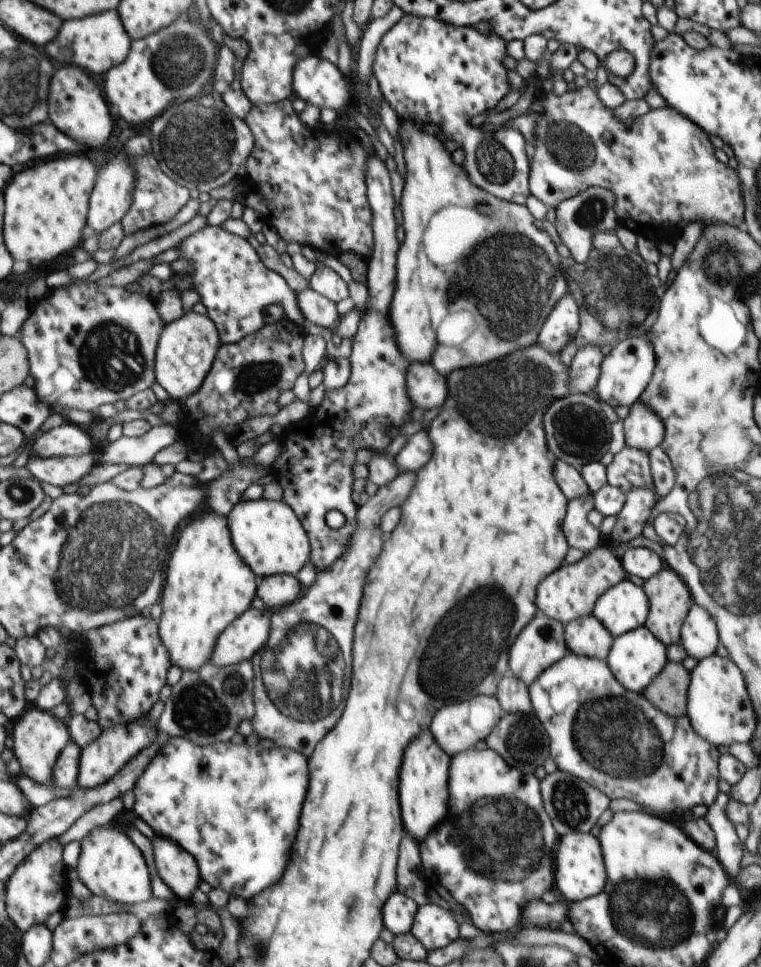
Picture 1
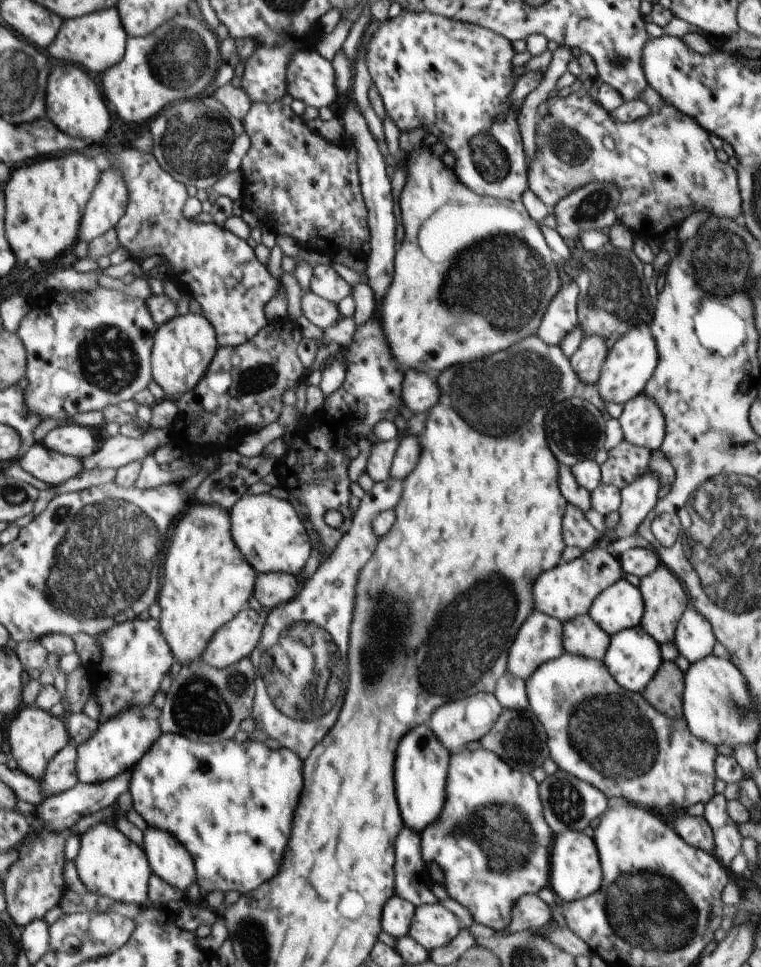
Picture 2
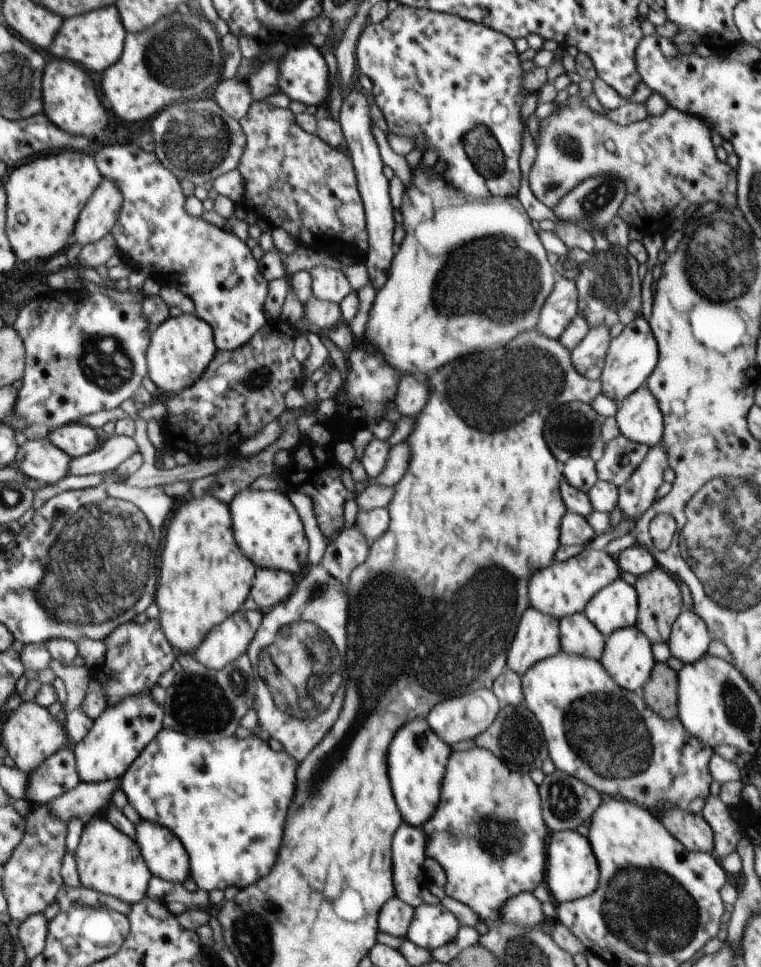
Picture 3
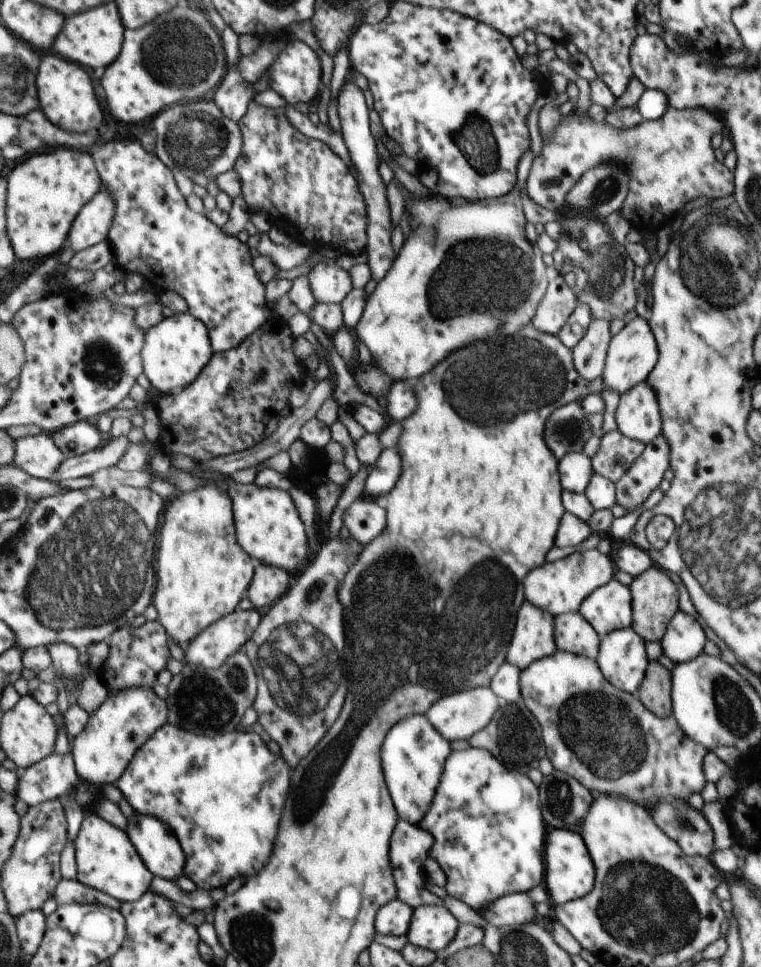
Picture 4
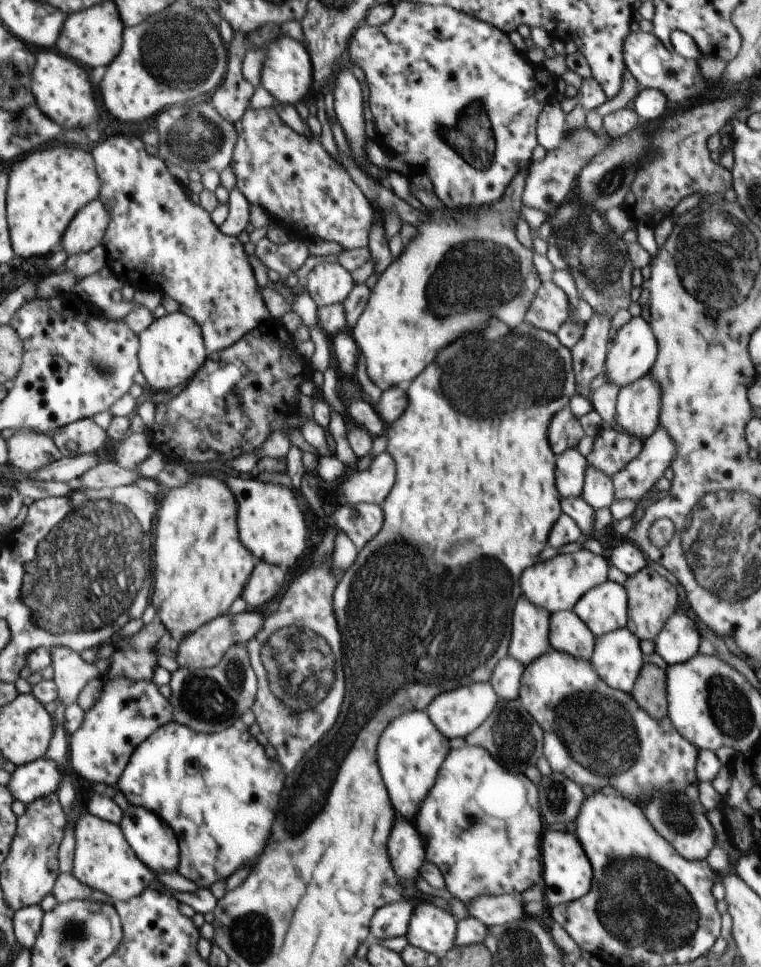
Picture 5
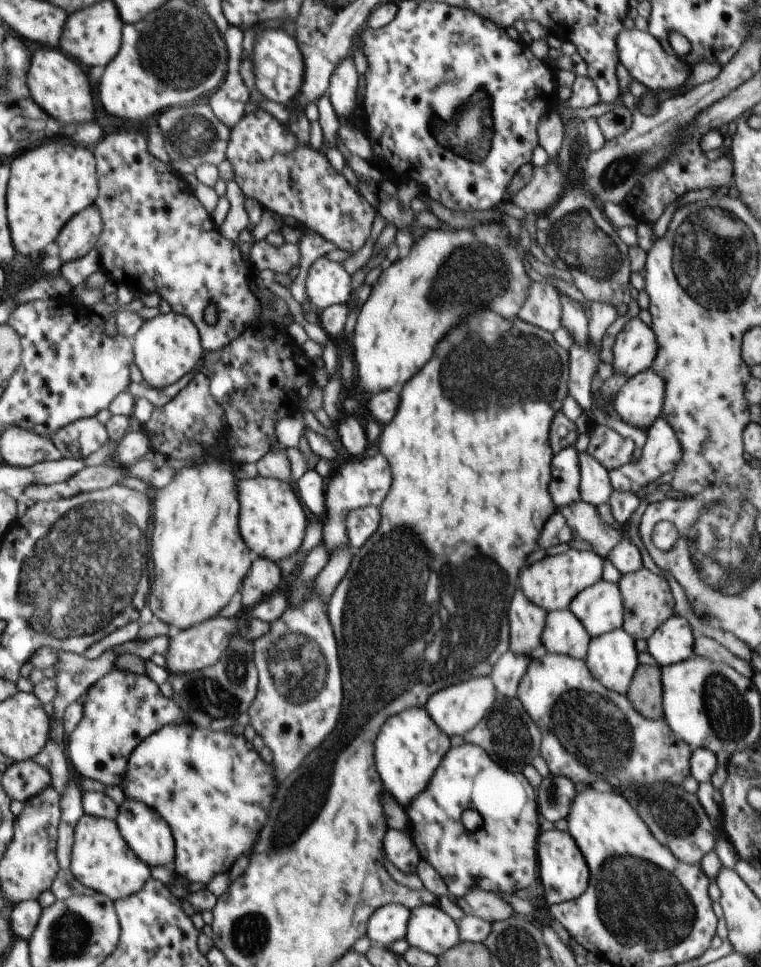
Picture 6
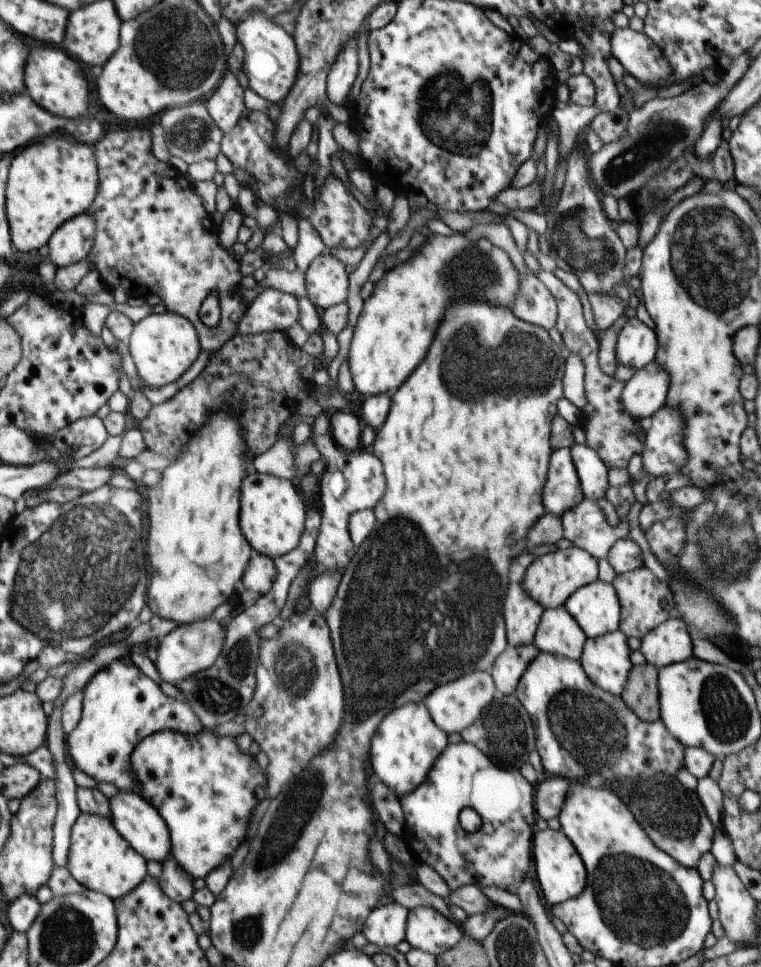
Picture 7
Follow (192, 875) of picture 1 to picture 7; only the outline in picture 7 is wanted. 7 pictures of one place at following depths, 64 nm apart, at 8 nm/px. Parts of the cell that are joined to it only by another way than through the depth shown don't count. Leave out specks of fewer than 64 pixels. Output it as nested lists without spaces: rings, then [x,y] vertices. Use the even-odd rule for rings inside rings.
[[[120,791],[115,798],[109,801],[114,826],[129,841],[129,845],[147,861],[155,860],[161,864],[166,861],[172,854],[172,834],[157,807],[134,791]]]

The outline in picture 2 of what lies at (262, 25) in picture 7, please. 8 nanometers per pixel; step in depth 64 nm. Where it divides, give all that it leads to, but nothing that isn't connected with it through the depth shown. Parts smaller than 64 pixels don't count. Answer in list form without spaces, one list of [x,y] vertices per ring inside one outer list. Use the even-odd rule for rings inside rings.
[[[299,46],[286,71],[287,92],[306,106],[335,108],[342,105],[343,94],[336,89],[332,63],[316,50]]]

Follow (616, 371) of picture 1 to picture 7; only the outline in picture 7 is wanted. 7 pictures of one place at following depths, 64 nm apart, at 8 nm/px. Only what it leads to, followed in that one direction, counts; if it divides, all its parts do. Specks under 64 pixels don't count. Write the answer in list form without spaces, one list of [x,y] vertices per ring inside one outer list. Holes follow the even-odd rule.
[[[632,317],[618,333],[615,346],[617,362],[634,370],[643,369],[655,360],[658,347],[655,330]]]

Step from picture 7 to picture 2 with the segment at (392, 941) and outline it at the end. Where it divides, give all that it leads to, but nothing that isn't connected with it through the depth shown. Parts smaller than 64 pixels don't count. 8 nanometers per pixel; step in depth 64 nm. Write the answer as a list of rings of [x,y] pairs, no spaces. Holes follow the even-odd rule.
[[[395,894],[380,912],[380,930],[386,931],[396,939],[408,935],[415,910],[416,907],[409,900]]]

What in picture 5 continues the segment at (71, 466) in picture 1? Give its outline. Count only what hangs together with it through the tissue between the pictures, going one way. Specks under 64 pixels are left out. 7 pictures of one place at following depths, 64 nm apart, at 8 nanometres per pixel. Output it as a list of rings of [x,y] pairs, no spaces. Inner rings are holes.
[[[35,431],[16,432],[7,440],[7,449],[9,465],[28,474],[63,458],[53,438]]]

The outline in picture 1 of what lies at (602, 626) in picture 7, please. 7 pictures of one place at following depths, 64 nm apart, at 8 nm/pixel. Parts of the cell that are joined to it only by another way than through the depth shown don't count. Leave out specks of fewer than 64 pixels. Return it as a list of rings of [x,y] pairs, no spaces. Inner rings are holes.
[[[627,577],[598,598],[592,615],[616,638],[645,626],[649,610],[649,598],[643,586],[634,585]]]

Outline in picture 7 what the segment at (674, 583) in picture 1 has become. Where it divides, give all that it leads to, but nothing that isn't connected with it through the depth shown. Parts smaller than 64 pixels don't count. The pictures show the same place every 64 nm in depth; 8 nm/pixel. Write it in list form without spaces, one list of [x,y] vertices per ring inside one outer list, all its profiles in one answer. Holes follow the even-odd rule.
[[[644,565],[630,572],[617,574],[612,584],[621,604],[619,629],[627,637],[641,639],[674,615],[676,606],[671,588]]]

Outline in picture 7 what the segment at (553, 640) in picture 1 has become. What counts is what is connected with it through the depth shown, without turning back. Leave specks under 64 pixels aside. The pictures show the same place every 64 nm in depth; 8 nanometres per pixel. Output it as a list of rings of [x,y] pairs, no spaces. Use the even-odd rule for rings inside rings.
[[[510,580],[503,608],[507,644],[511,647],[534,645],[535,633],[545,612],[545,608],[530,597],[521,584]]]

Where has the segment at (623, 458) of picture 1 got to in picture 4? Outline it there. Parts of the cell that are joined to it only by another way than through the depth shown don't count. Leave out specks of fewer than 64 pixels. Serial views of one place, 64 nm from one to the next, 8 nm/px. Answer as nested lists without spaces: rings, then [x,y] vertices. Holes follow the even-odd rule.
[[[618,430],[600,433],[600,440],[596,455],[590,458],[593,473],[616,483],[644,452],[644,442],[627,438]]]

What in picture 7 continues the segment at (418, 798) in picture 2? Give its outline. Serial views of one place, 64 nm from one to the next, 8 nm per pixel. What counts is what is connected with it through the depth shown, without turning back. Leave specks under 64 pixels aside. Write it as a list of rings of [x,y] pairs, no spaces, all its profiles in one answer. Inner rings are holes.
[[[406,703],[404,706],[390,711],[378,725],[371,740],[371,767],[375,776],[379,777],[386,786],[394,788],[398,797],[404,797],[414,792],[414,789],[426,780],[430,769],[448,745],[448,734],[436,726],[424,703]]]

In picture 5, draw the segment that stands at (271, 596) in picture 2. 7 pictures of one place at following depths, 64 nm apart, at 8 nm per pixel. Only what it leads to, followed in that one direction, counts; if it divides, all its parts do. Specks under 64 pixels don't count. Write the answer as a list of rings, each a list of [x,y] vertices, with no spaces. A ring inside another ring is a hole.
[[[259,560],[246,584],[244,600],[249,610],[260,610],[282,592],[282,588],[285,588],[284,582],[286,582],[285,573],[282,568]]]

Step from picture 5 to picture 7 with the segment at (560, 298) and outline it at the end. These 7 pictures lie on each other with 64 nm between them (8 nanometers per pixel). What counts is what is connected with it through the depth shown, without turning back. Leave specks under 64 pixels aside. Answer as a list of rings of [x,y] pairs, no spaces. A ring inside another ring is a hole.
[[[519,273],[521,289],[511,311],[523,321],[547,331],[557,325],[557,302],[553,292],[537,277]]]

